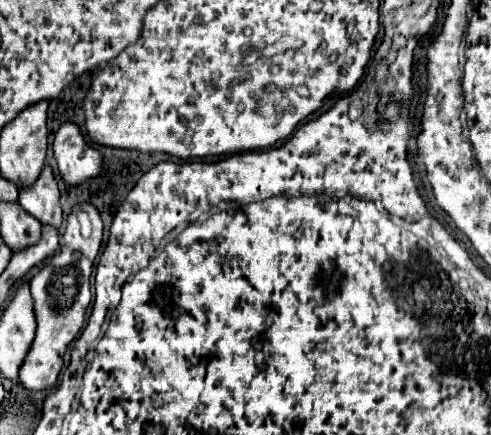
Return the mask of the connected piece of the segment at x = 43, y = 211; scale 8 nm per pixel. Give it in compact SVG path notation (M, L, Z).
M46 165L44 173L38 177L38 181L36 181L36 185L32 185L32 189L20 189L18 203L42 225L60 229L62 209L60 209L58 197L60 197L58 185L54 181L52 169Z

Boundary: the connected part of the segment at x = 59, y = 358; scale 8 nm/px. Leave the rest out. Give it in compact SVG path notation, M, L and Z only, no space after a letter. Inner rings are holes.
M88 203L74 207L66 221L64 245L52 259L48 259L48 263L30 281L38 329L36 329L36 337L32 341L32 349L28 351L28 357L24 361L24 367L20 367L20 383L30 393L48 391L48 389L58 387L58 377L60 377L60 371L64 365L64 353L66 353L68 345L78 337L78 333L84 325L86 309L92 299L90 275L92 275L94 259L100 253L100 245L102 245L102 219L100 219L96 207L92 207ZM78 211L86 211L90 215L90 221L92 221L90 237L82 237L82 233L80 233L80 223L76 219Z

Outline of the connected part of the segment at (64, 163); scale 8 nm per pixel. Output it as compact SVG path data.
M64 123L56 131L54 157L58 163L60 177L68 185L82 185L102 175L104 157L98 149L86 143L76 123Z

